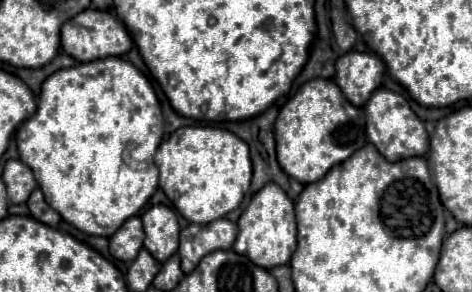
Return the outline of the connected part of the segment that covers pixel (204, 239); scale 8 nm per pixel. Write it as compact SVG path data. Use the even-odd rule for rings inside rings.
M217 219L207 225L191 223L181 231L179 239L179 257L181 269L191 273L201 257L217 249L231 249L235 243L237 225L229 219Z

